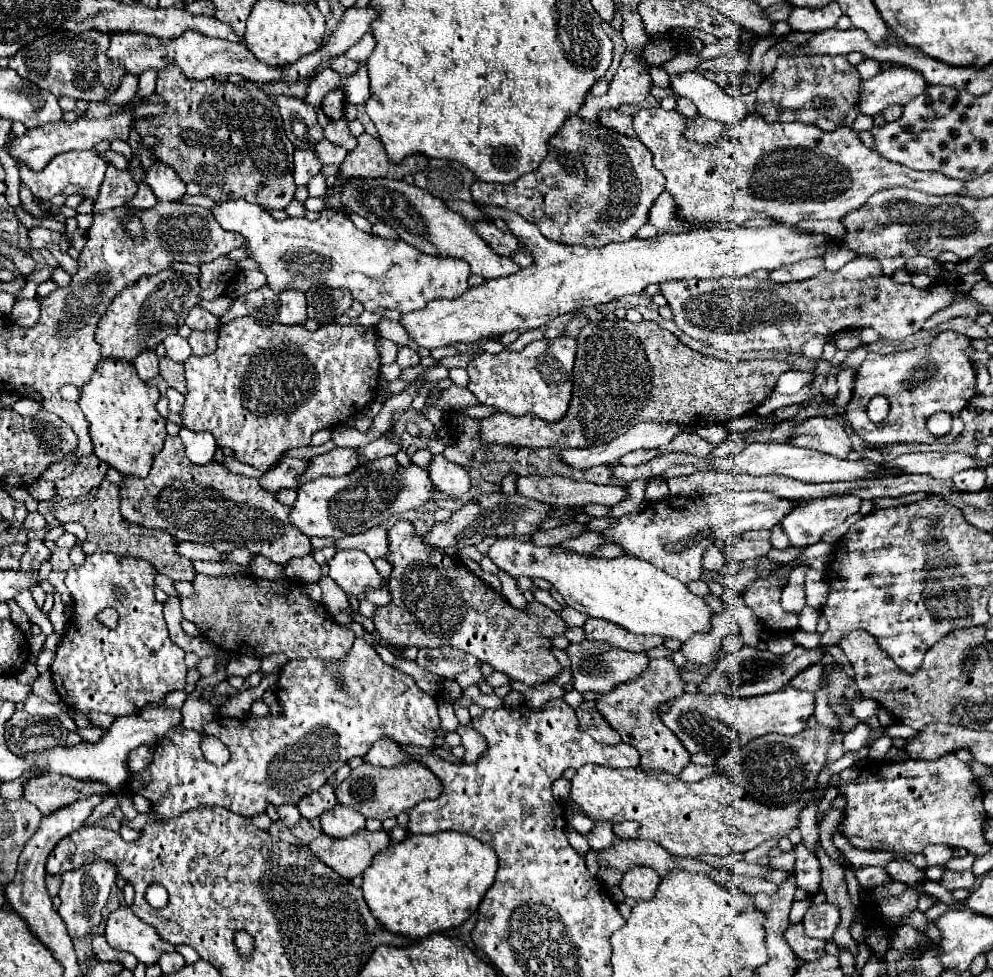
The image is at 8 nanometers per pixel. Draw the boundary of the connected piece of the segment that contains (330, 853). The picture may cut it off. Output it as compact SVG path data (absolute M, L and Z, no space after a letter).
M362 829L346 839L320 835L308 847L324 865L350 881L352 877L362 875L364 869L372 863L374 855L388 845L390 837L386 831L372 833L368 829Z

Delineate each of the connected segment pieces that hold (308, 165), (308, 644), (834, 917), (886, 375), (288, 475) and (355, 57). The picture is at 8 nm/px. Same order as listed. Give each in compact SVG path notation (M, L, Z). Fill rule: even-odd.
M298 149L294 153L294 183L300 187L300 185L308 185L308 181L318 175L322 169L322 165L318 163L318 159L314 157L314 151L302 151Z
M196 575L192 581L196 595L182 599L182 615L192 621L216 647L252 657L284 653L288 659L340 659L354 643L354 633L340 627L324 605L306 599L298 581L266 581L254 575L208 577Z
M820 903L812 905L808 913L804 915L804 931L808 937L818 937L818 939L832 939L832 933L836 925L840 923L840 907L830 905L830 903Z
M944 331L930 343L912 351L898 351L888 355L874 351L868 353L856 371L854 395L846 405L846 419L852 431L874 447L892 443L952 443L958 435L962 435L964 425L952 425L952 431L938 439L926 429L926 421L936 411L946 411L956 419L958 413L976 395L976 373L972 369L972 361L968 359L970 351L974 349L970 347L970 339L966 335ZM876 393L886 395L890 401L890 413L882 423L872 423L866 417L866 405Z
M284 457L272 471L266 471L260 477L262 489L270 491L270 493L278 493L280 489L294 489L298 487L298 475L306 469L304 459L292 459L292 457Z
M366 33L366 37L362 37L362 41L358 41L356 45L352 45L348 51L346 51L346 57L350 57L352 61L366 61L374 49L376 41L374 41L374 35L372 33Z

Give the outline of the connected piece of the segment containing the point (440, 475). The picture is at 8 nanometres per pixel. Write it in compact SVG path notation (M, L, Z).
M434 455L432 469L430 469L430 481L440 493L448 495L450 499L462 499L470 489L468 473L460 465L444 459L442 455Z

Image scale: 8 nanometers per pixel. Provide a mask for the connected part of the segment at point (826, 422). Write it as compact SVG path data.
M812 417L802 421L802 425L796 425L790 435L790 445L822 451L840 459L848 459L848 453L852 451L844 427L828 417Z

